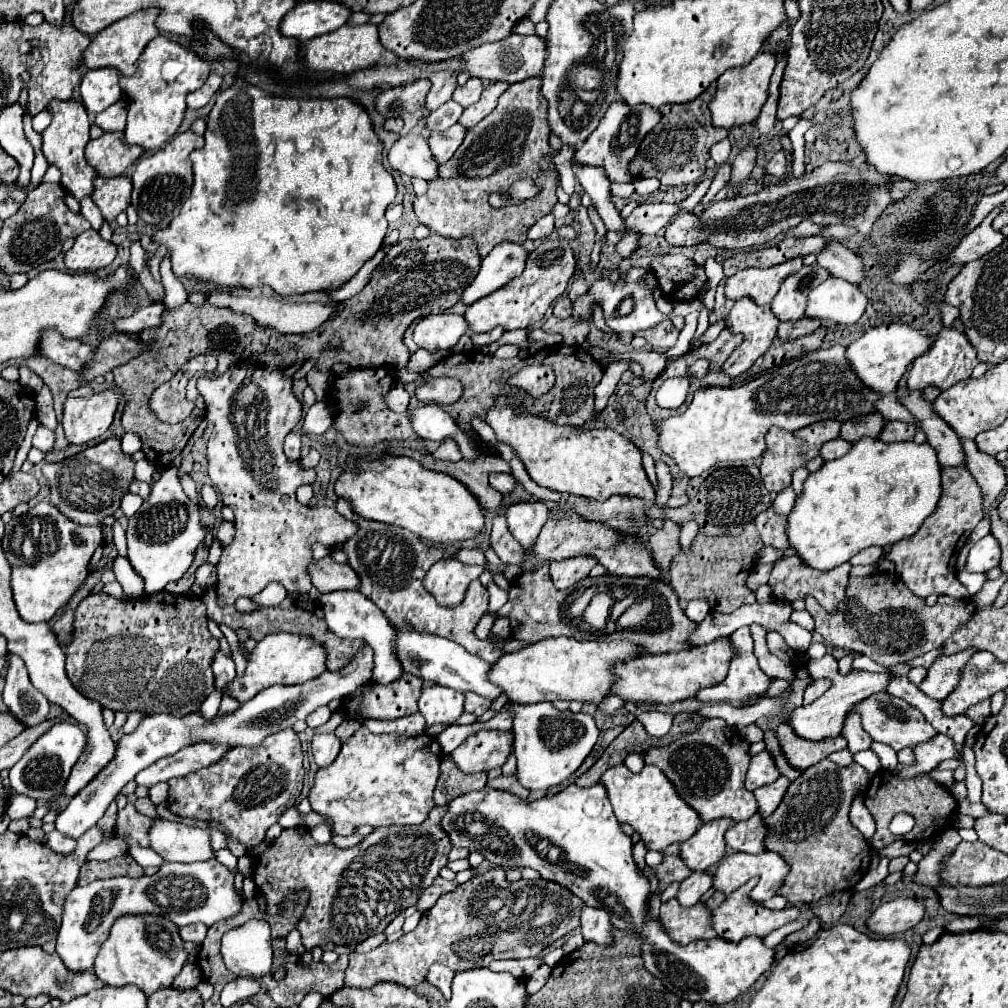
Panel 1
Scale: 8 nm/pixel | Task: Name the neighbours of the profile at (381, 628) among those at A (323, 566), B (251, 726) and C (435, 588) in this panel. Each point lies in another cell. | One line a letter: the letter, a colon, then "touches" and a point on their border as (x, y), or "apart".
A: touches (341, 590)
B: touches (372, 659)
C: apart

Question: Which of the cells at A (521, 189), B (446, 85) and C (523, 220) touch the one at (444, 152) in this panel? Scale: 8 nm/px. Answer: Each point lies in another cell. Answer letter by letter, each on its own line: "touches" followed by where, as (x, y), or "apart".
A: apart
B: apart
C: touches (456, 149)

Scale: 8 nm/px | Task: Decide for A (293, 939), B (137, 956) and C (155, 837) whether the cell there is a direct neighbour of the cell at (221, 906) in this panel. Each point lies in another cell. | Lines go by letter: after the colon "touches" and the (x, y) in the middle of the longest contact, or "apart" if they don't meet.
A: apart
B: touches (133, 915)
C: touches (188, 862)

